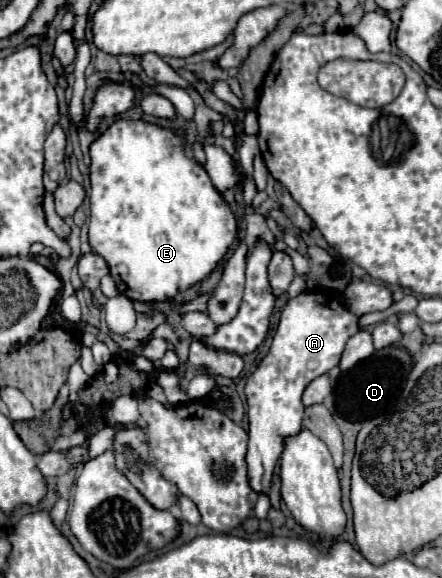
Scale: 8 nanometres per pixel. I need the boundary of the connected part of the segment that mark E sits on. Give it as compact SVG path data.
M116 120L112 122L92 144L90 144L90 215L88 221L88 241L92 250L96 254L100 254L108 268L110 274L120 290L122 296L130 298L130 300L138 300L138 302L146 302L146 304L154 304L154 302L170 302L174 300L174 296L178 292L184 292L200 282L204 282L212 270L218 266L218 262L226 256L230 244L236 238L236 218L230 210L230 206L224 202L222 194L216 192L216 188L212 186L206 170L202 164L198 164L194 158L190 158L186 154L186 136L180 134L176 128L168 128L168 126L160 126L156 122L148 122L148 120Z

